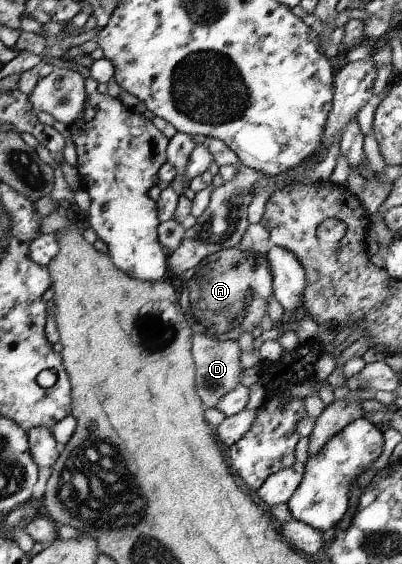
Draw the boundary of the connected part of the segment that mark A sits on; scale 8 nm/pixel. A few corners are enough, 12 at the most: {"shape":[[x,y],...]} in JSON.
{"shape":[[239,247],[185,271],[193,334],[238,340],[267,315],[265,255]]}

